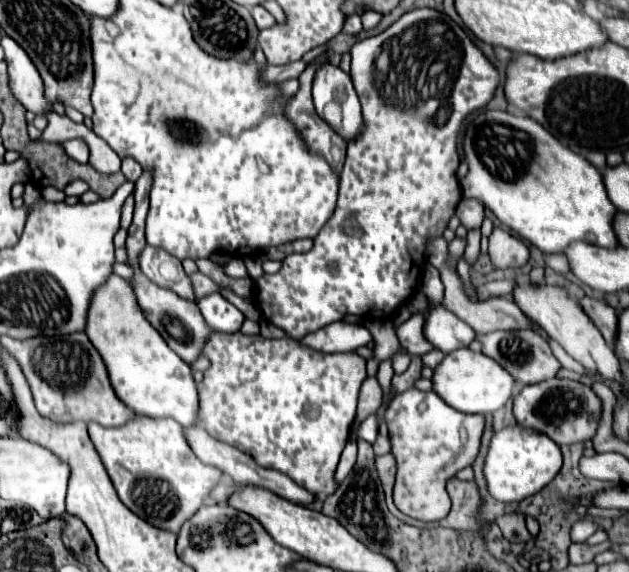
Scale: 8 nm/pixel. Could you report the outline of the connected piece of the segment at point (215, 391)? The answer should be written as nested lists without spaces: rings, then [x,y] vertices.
[[[214,333],[210,337],[210,341],[206,343],[206,349],[204,349],[204,355],[210,357],[212,365],[210,369],[204,373],[204,379],[202,379],[202,391],[200,391],[200,385],[198,385],[198,395],[200,395],[200,423],[202,427],[218,441],[222,443],[228,443],[228,445],[234,445],[236,449],[248,453],[258,465],[262,467],[268,467],[268,469],[276,469],[276,471],[282,471],[284,475],[288,475],[294,483],[302,485],[304,489],[308,489],[310,493],[318,495],[318,493],[334,493],[336,489],[336,483],[334,483],[334,471],[336,471],[336,465],[338,465],[338,459],[340,459],[340,453],[344,449],[344,435],[346,435],[346,441],[348,441],[348,435],[350,435],[350,425],[356,417],[356,403],[358,403],[358,393],[360,393],[360,385],[366,377],[366,361],[356,355],[356,353],[318,353],[310,347],[302,347],[298,341],[294,341],[292,337],[284,337],[284,339],[264,339],[260,335],[228,335],[228,333]]]

